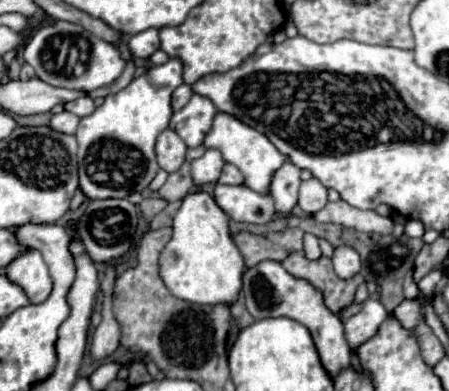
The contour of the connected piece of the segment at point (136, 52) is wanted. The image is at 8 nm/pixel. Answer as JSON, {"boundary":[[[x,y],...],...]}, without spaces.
{"boundary":[[[155,28],[143,30],[129,38],[129,48],[135,58],[147,60],[155,50],[159,50],[159,32]]]}

